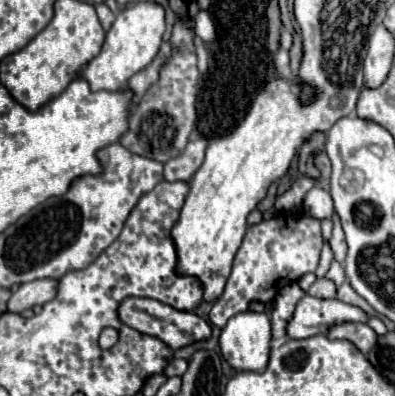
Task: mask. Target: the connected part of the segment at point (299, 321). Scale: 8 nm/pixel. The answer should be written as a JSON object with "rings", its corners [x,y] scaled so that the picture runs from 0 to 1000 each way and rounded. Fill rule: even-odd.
{"rings":[[[770,745],[749,770],[739,811],[729,816],[729,851],[775,856],[790,846],[830,841],[835,826],[881,811],[927,816],[932,795],[911,775],[856,755],[800,755],[790,745]]]}

